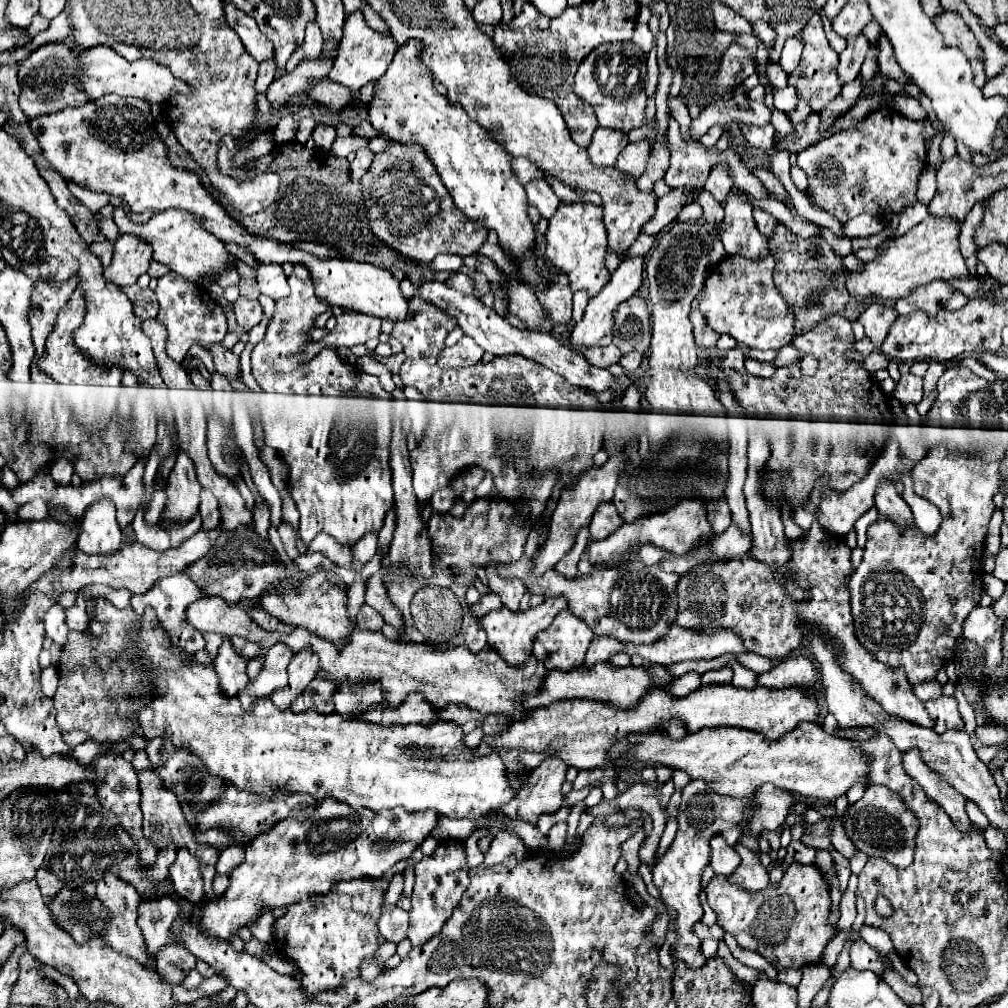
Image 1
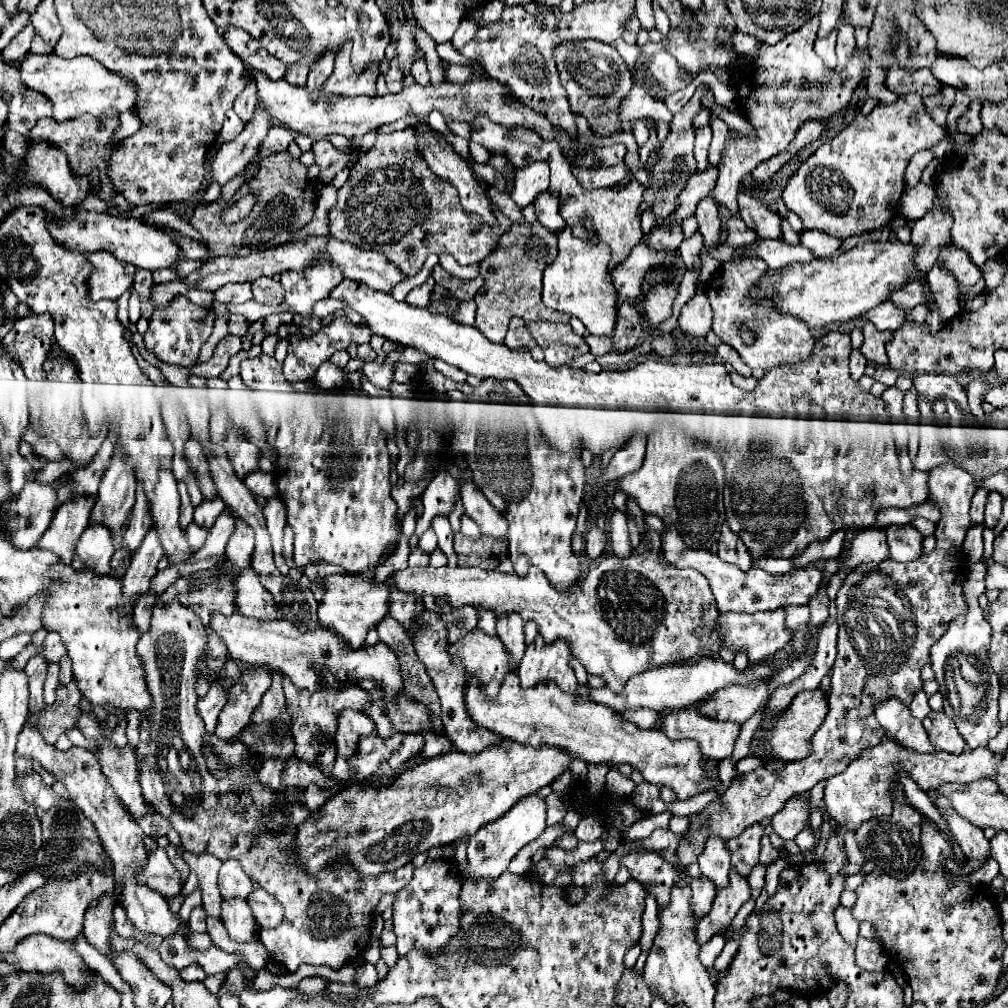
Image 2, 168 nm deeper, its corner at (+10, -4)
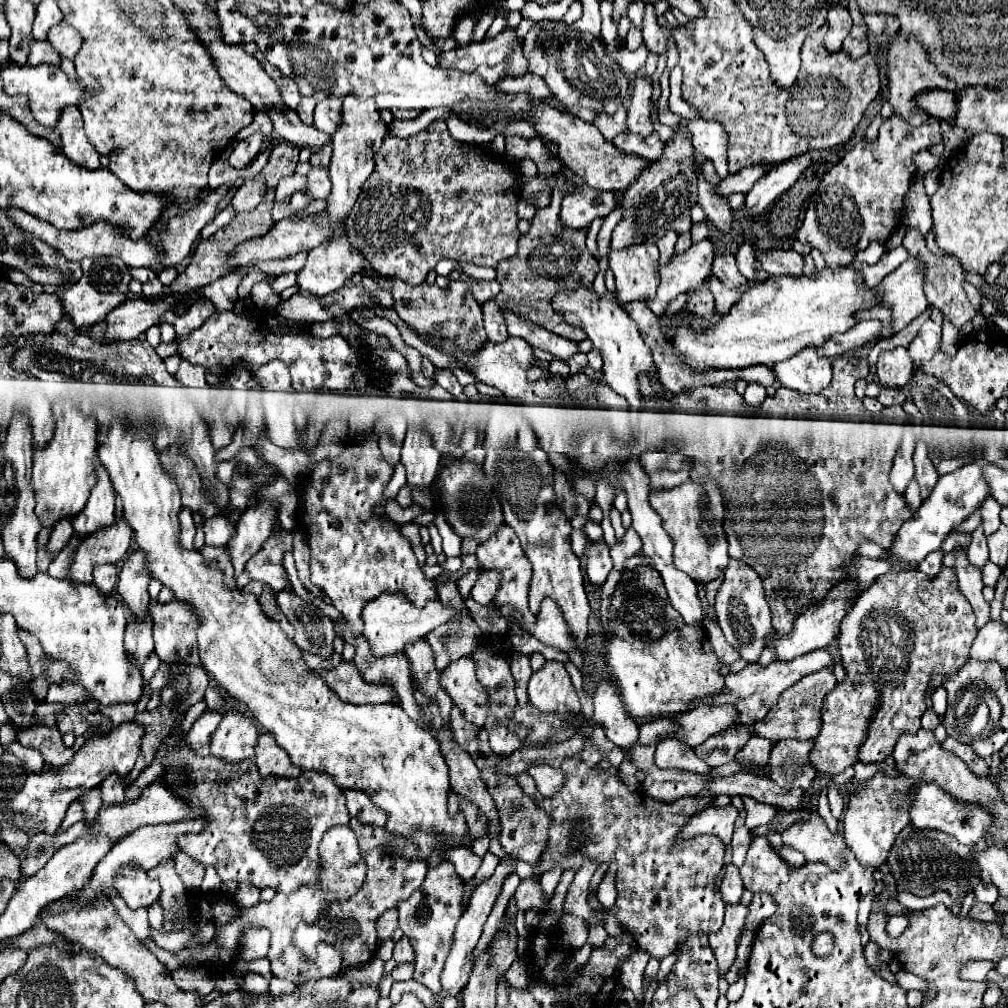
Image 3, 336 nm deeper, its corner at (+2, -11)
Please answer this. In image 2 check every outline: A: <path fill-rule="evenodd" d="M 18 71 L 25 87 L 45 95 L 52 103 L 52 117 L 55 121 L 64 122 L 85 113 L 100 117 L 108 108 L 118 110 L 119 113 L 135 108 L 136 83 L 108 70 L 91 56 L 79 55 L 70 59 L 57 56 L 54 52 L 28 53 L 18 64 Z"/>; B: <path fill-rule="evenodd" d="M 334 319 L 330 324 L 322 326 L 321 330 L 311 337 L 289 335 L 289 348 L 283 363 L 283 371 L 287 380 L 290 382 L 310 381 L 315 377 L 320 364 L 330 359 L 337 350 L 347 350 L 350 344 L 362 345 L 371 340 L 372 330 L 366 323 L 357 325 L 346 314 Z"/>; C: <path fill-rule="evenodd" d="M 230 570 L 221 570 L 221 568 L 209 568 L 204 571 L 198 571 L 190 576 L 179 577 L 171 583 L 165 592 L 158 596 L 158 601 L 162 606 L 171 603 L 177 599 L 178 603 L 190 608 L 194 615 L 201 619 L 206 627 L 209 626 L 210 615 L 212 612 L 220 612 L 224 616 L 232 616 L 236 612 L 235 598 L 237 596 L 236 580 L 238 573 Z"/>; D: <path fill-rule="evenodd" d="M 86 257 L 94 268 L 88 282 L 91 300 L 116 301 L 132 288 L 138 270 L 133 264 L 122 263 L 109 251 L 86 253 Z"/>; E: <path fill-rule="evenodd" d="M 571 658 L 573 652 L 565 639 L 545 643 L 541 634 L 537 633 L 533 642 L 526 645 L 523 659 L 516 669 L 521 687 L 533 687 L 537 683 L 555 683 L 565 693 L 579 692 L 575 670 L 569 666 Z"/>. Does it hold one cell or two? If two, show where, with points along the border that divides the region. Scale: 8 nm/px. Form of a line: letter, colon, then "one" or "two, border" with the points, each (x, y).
A: one
B: one
C: one
D: one
E: one

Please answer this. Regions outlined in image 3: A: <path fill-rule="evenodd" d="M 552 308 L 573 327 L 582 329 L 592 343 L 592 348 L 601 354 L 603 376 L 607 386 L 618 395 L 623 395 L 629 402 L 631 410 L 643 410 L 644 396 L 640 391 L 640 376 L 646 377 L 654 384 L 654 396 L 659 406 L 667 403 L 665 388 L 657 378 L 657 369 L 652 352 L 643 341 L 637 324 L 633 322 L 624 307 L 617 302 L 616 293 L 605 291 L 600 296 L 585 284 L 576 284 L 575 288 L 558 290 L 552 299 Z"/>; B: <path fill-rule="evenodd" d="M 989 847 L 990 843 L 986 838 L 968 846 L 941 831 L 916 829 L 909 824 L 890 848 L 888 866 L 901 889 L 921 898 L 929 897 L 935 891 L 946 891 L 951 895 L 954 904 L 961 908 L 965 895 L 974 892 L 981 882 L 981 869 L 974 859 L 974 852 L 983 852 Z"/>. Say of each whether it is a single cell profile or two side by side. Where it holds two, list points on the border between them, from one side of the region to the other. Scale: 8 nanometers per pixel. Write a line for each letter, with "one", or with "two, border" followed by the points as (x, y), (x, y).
A: one
B: one

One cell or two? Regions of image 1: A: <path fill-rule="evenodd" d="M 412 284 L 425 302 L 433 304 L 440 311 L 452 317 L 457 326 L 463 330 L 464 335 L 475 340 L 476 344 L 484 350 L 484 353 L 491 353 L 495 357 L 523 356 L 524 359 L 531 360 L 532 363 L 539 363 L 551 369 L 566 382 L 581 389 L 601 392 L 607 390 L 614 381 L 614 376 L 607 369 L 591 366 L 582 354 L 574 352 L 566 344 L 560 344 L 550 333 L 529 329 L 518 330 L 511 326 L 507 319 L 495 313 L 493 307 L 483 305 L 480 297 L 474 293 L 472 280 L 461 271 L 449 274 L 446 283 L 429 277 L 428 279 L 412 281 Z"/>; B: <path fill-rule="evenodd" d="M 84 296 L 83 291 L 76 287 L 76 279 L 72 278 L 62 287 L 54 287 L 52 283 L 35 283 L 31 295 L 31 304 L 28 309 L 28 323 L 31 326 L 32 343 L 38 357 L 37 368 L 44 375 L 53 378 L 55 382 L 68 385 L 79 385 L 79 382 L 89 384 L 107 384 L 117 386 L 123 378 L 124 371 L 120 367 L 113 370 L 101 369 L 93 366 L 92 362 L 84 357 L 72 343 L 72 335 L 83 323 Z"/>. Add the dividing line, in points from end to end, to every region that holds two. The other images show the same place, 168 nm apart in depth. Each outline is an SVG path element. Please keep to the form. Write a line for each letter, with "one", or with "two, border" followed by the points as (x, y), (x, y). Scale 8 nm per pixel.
A: two, border (446, 283), (463, 292), (473, 293)
B: two, border (76, 287), (68, 301), (57, 312), (46, 335), (45, 353), (39, 358)

